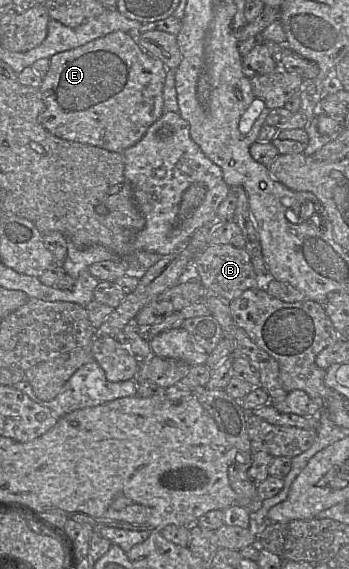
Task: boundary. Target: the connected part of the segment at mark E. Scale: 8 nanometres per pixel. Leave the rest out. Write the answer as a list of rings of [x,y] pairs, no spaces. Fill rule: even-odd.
[[[111,32],[80,47],[57,53],[49,60],[48,71],[39,87],[45,104],[41,124],[59,138],[123,153],[139,142],[165,111],[163,86],[168,68],[143,50],[133,33]]]

